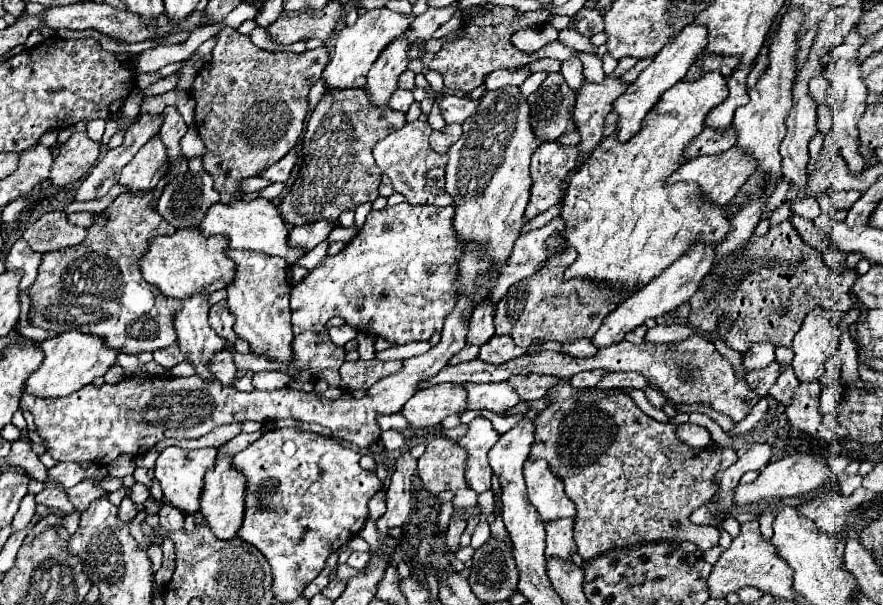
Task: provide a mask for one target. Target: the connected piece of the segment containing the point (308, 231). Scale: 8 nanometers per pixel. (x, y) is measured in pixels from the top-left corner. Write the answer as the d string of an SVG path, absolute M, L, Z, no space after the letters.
M327 220L307 224L307 226L295 226L289 232L289 248L305 248L305 252L313 250L317 244L327 240L333 226Z

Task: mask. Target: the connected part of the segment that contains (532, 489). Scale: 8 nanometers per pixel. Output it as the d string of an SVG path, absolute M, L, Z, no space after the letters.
M545 460L525 462L523 476L527 482L527 494L543 522L559 518L575 518L575 504L563 490L563 482L551 474Z

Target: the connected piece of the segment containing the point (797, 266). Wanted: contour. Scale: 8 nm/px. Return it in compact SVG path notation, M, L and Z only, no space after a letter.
M785 220L779 226L771 226L767 234L753 236L739 254L737 266L725 266L725 260L721 260L713 272L703 278L701 288L689 300L689 322L707 334L713 334L717 320L723 314L729 314L735 322L725 338L729 348L745 352L749 342L773 342L775 346L789 348L801 322L809 314L809 308L823 306L839 312L851 308L849 290L855 280L855 270L847 270L845 274L831 272L825 266L823 256L801 242L791 222Z

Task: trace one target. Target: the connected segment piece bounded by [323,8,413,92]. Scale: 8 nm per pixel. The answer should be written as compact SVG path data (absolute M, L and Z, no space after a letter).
M377 8L359 16L359 20L353 26L345 26L337 36L331 62L323 70L325 92L333 92L333 88L365 88L367 72L377 60L379 52L393 38L403 34L411 22L413 22L413 16L403 16L399 12L391 12L389 8Z

